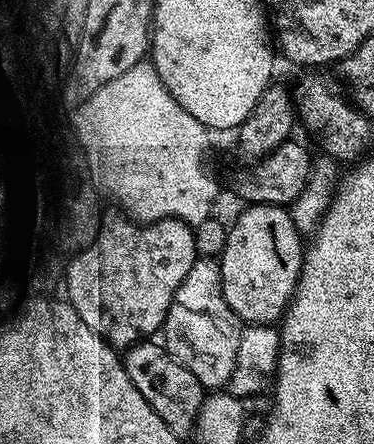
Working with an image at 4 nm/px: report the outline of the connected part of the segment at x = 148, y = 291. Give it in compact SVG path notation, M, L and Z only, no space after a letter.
M134 219L115 220L111 225L104 227L102 231L94 237L92 243L86 245L71 260L71 265L67 268L67 293L66 299L77 310L77 314L81 314L81 322L85 322L85 326L89 326L89 330L93 330L99 336L102 336L112 348L116 350L127 350L132 345L146 341L155 331L162 329L167 322L167 314L171 311L171 305L175 303L175 295L185 282L187 275L191 273L191 267L197 259L196 249L196 229L192 225L185 223L183 220L158 220L156 222L139 223Z

